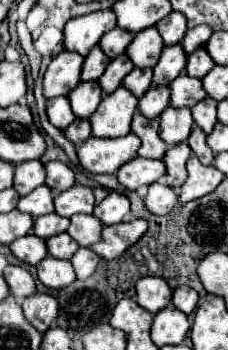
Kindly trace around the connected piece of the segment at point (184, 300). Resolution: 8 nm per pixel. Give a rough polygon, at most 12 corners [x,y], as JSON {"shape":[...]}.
{"shape":[[177,286],[173,306],[185,314],[195,310],[197,292],[189,286]]}

